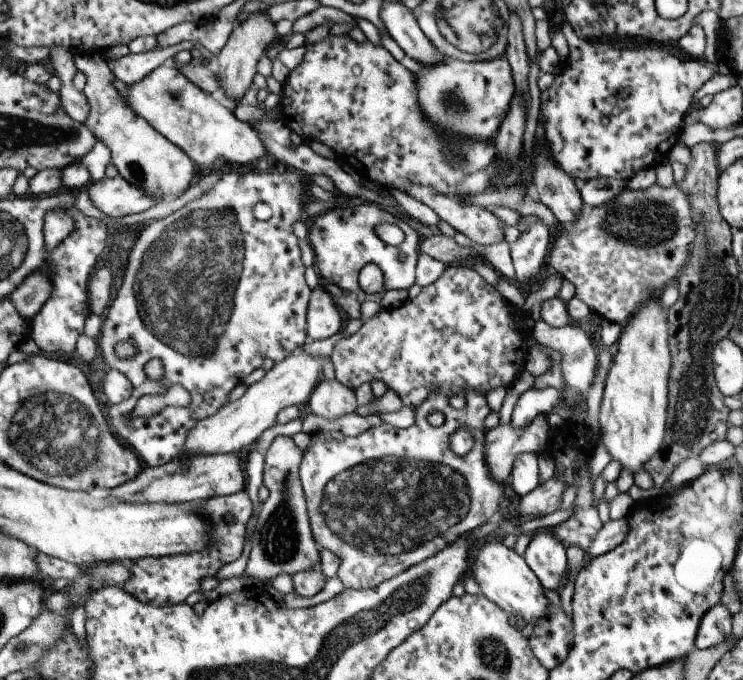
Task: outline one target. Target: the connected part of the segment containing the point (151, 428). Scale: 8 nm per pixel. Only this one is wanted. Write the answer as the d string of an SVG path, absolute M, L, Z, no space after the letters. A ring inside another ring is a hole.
M285 171L285 173L272 172L245 172L245 174L237 174L230 172L224 174L219 178L217 184L214 184L205 192L200 198L196 198L192 202L187 203L183 208L180 208L176 212L173 212L170 216L163 218L162 220L155 220L151 225L147 226L139 235L137 235L136 243L131 249L128 256L128 263L123 278L123 283L117 291L117 296L113 300L113 304L109 307L107 318L104 321L104 326L101 334L100 350L104 356L105 362L111 369L119 370L123 372L131 383L134 385L134 396L131 396L130 400L125 400L121 404L112 404L109 407L109 420L111 425L115 428L115 434L121 436L129 446L131 450L139 456L139 460L146 467L159 467L161 465L171 462L183 455L183 448L185 448L185 440L189 436L189 432L197 426L201 420L208 418L209 414L215 414L228 404L229 394L235 386L242 384L244 380L263 366L263 360L269 358L272 361L280 362L286 360L292 353L299 352L303 349L303 346L309 341L307 337L307 308L309 308L309 300L311 300L311 288L305 280L305 264L303 264L303 254L301 254L301 248L299 248L299 238L293 234L293 224L301 220L301 212L303 212L303 204L301 199L303 198L304 187L309 187L311 178L305 176L305 174L296 174L295 172ZM266 203L272 209L272 217L267 220L259 220L255 218L255 212L253 208L257 204ZM119 342L129 342L137 348L137 354L133 358L119 358L115 352L115 348ZM153 358L161 358L163 366L165 366L165 378L161 382L155 382L149 378L147 374L147 364L153 360ZM174 386L183 386L192 396L192 402L189 406L167 406L163 408L161 412L155 414L143 414L139 417L131 416L131 412L135 409L137 403L143 396L157 395L163 396L167 394Z

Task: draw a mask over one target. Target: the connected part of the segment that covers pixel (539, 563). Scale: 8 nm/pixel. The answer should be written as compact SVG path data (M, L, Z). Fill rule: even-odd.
M553 531L534 533L523 554L545 589L557 592L567 586L569 566L567 550Z

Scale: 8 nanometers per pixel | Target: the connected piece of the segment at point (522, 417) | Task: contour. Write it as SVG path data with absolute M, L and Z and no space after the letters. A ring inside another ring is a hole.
M557 388L527 390L515 406L512 422L515 428L529 426L539 413L551 414L560 409L561 394Z

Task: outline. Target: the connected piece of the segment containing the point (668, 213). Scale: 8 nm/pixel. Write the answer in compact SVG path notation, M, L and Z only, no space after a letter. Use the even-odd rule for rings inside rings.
M673 182L664 188L656 183L643 190L624 189L611 202L597 208L585 206L579 220L554 233L548 255L548 264L573 284L576 297L583 300L602 319L623 325L639 310L639 306L673 283L689 256L690 244L695 238L691 225L691 206L679 184Z

